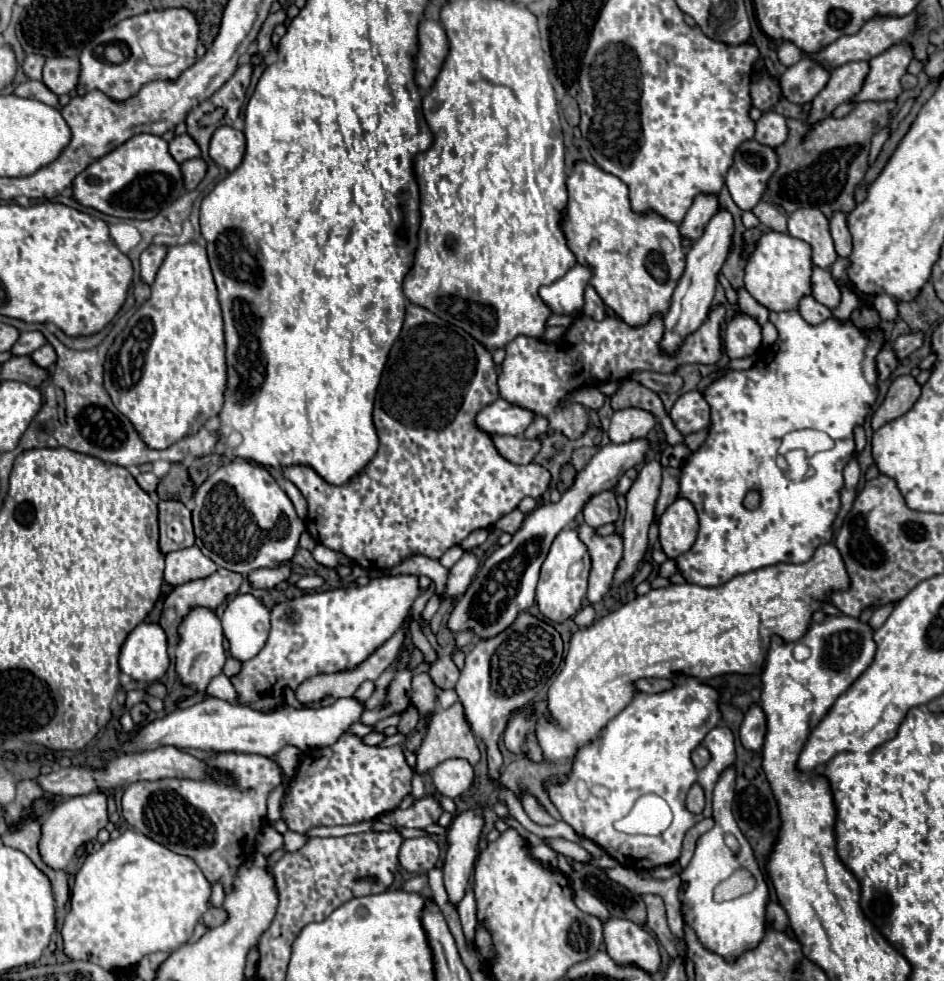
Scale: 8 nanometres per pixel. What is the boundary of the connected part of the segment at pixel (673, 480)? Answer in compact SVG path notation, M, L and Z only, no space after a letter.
M663 468L661 494L659 494L657 508L655 508L657 518L659 518L659 516L665 512L665 508L677 498L677 492L679 492L679 474L681 474L681 468Z

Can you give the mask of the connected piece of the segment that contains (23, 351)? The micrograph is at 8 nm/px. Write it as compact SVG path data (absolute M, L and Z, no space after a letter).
M25 332L17 340L17 344L11 348L11 352L15 356L27 356L27 354L33 354L37 348L41 348L45 342L47 338L41 332Z

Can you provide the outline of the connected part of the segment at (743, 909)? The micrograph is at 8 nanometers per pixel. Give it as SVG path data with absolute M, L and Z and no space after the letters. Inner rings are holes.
M727 768L721 776L721 780L715 786L713 792L713 828L707 830L703 836L697 840L695 854L685 870L681 870L681 880L683 880L683 896L681 896L681 914L685 924L697 934L699 942L703 948L709 952L719 954L725 960L735 960L739 958L745 950L755 950L759 942L765 938L767 922L765 922L765 912L769 904L769 886L767 880L751 852L751 846L747 838L741 834L733 814L731 814L731 802L733 802L733 772L735 768ZM729 836L737 842L735 846L729 846ZM737 868L747 868L751 876L755 878L757 886L753 892L743 894L735 900L729 902L715 902L713 900L713 890L717 884L727 880Z

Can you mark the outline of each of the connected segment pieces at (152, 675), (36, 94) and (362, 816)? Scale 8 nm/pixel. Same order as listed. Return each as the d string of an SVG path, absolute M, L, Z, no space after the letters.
M141 622L125 640L119 656L121 672L139 682L157 682L169 668L167 634L159 624Z
M29 80L25 84L19 84L15 88L15 96L21 96L21 98L33 98L33 100L39 100L47 106L53 106L53 108L61 108L59 106L59 96L53 94L41 80Z
M343 734L333 746L305 752L297 776L291 780L291 790L283 798L283 820L293 832L307 832L313 826L341 826L341 824L359 824L365 820L375 820L385 812L399 808L401 800L411 792L411 768L405 760L403 746L365 746L361 738Z

